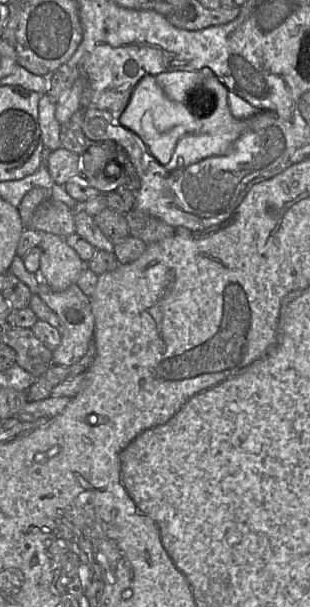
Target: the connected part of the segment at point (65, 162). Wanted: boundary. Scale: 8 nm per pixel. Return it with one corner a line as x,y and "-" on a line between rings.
63,147
52,151
47,163
50,176
59,185
65,185
70,180
81,178
86,180
86,182
91,181
80,171
80,156

